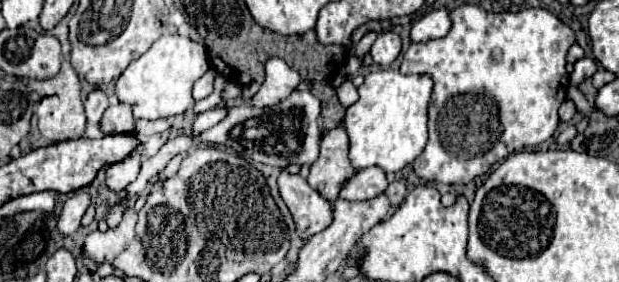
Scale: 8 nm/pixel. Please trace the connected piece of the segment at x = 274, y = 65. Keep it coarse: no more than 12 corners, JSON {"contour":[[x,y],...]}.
{"contour":[[283,59],[265,63],[265,81],[247,101],[269,107],[285,99],[301,77]]}

